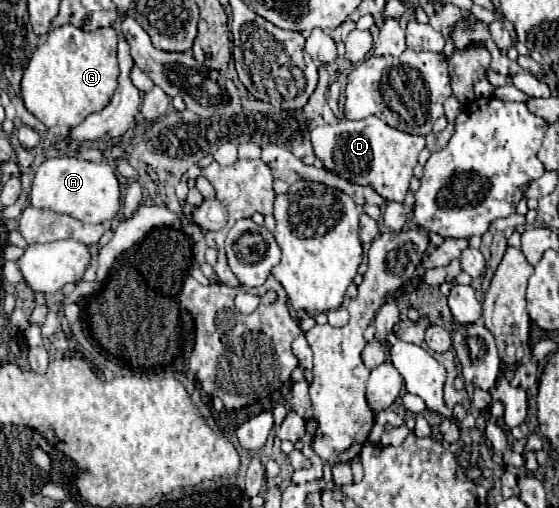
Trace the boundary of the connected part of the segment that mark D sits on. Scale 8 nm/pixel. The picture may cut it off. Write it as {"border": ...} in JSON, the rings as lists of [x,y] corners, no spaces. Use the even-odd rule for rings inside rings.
{"border":[[[369,116],[355,122],[343,118],[337,124],[319,126],[311,132],[311,142],[315,156],[323,160],[323,166],[327,170],[341,174],[341,178],[349,182],[371,186],[389,202],[405,200],[409,180],[413,178],[413,168],[417,164],[417,156],[425,148],[423,136],[413,136],[397,128],[391,128],[377,116]]]}

